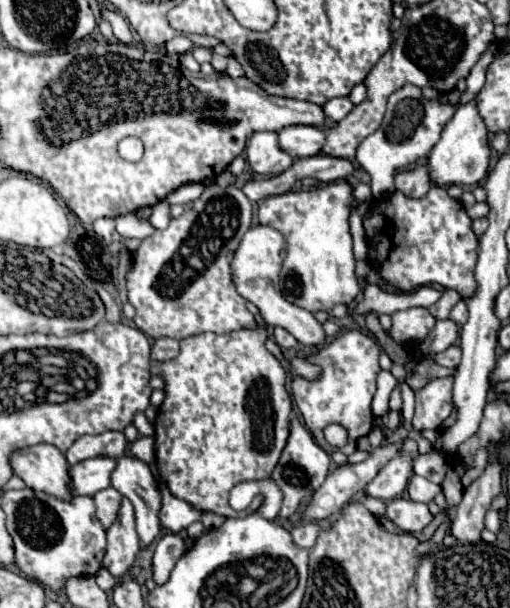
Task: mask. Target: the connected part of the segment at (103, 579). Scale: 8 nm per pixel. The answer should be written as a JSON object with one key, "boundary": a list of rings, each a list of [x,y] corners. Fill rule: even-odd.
{"boundary":[[[105,568],[100,569],[95,576],[97,584],[105,591],[112,590],[115,585],[114,577]]]}

